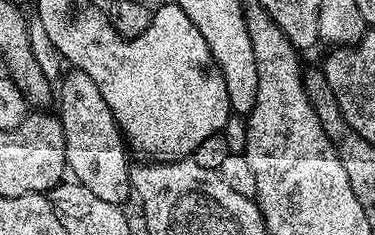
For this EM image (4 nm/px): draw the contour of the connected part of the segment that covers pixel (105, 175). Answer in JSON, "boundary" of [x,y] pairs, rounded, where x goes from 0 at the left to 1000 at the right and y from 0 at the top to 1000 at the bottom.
{"boundary":[[[200,294],[184,306],[171,357],[155,370],[155,502],[176,583],[179,723],[200,774],[229,787],[229,804],[240,804],[240,821],[253,821],[267,851],[312,872],[339,868],[339,847],[349,851],[357,817],[336,591],[299,494],[293,447],[283,447],[272,396],[261,396],[261,362],[251,362],[229,311]]]}

